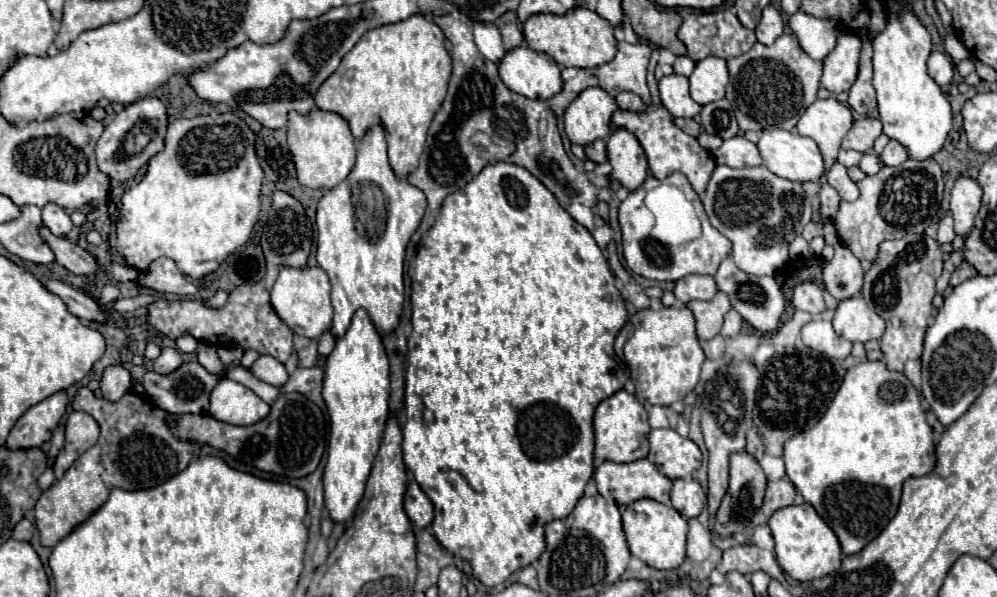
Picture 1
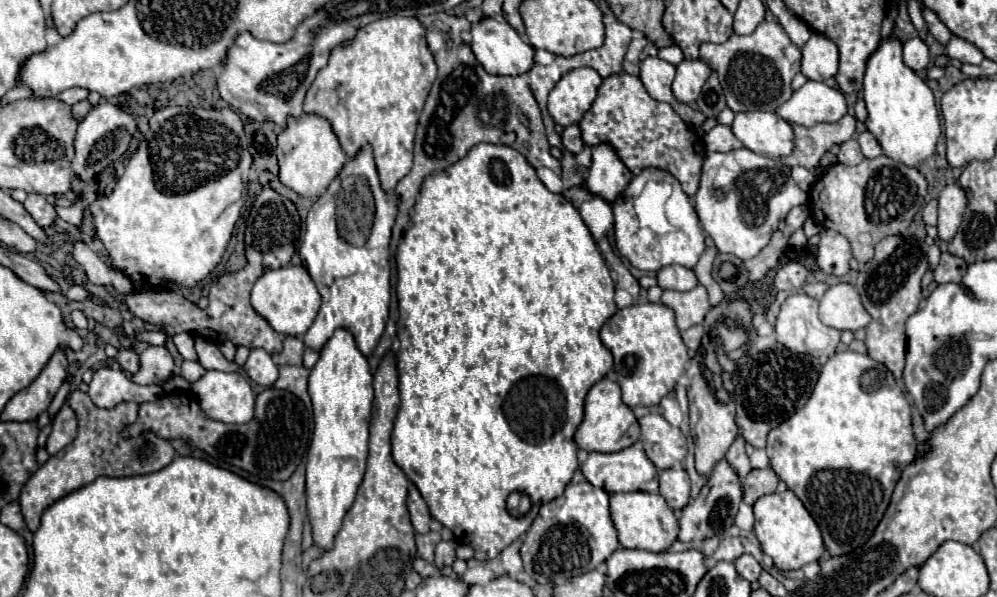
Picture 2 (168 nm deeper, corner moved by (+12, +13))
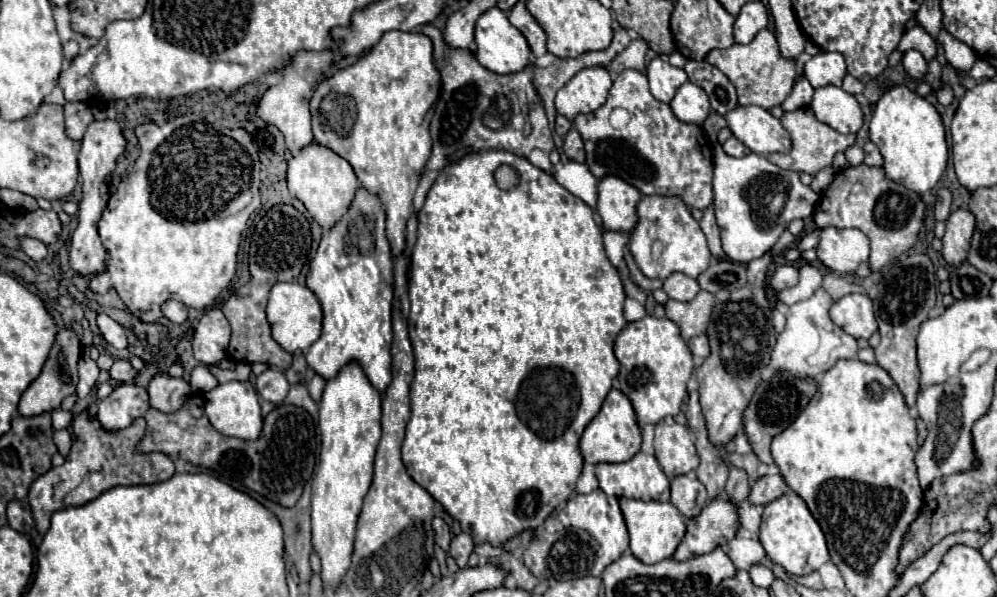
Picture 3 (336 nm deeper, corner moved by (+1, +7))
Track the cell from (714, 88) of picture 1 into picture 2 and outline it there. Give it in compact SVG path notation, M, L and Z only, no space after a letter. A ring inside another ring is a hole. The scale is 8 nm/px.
M684 59L676 65L676 79L672 83L672 91L676 101L692 103L698 95L706 79L712 75L712 67L704 59Z

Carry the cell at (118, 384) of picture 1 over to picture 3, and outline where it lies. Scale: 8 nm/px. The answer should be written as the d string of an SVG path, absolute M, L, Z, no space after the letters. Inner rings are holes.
M119 385L115 391L99 401L97 421L105 431L121 431L129 427L135 419L143 417L149 409L147 391L139 385Z

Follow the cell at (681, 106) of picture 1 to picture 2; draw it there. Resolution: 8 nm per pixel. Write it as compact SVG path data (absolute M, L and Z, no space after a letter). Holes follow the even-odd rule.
M646 57L640 65L640 81L644 83L646 91L656 99L656 101L664 101L670 103L674 101L674 93L672 93L672 81L674 81L674 65L658 59L658 57Z

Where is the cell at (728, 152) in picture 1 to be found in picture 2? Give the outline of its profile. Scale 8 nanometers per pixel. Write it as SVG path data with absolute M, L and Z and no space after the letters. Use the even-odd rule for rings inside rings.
M716 125L714 129L710 129L704 135L704 145L706 145L706 151L732 151L732 149L744 147L728 125Z

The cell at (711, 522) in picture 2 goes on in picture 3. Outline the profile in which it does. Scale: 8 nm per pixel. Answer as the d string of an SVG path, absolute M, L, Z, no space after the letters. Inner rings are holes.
M713 499L703 507L701 515L687 523L687 533L673 553L673 559L687 561L695 555L705 555L707 551L731 541L739 527L737 507L727 499Z

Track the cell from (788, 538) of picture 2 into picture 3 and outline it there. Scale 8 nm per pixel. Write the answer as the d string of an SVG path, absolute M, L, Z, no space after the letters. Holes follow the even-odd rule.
M787 493L765 505L759 529L759 541L767 553L767 557L781 565L791 575L807 575L817 571L823 563L829 561L829 551L825 543L825 535L819 523L809 513L807 505L797 493Z

